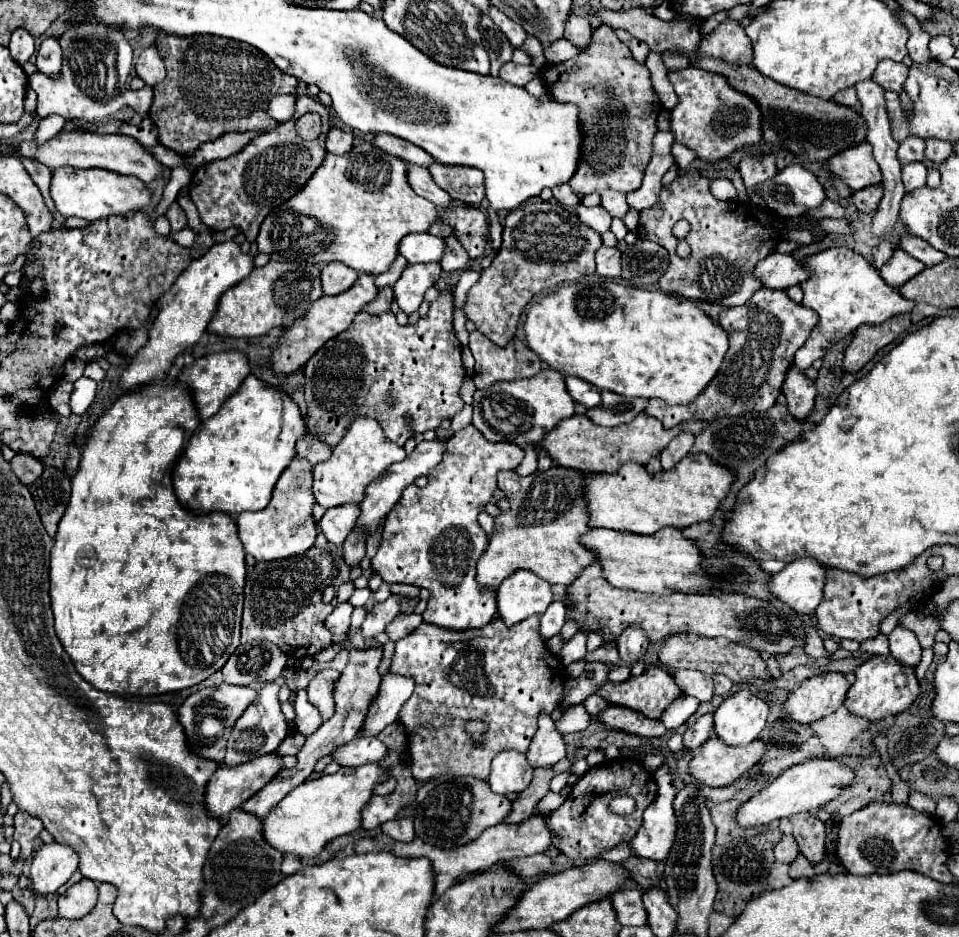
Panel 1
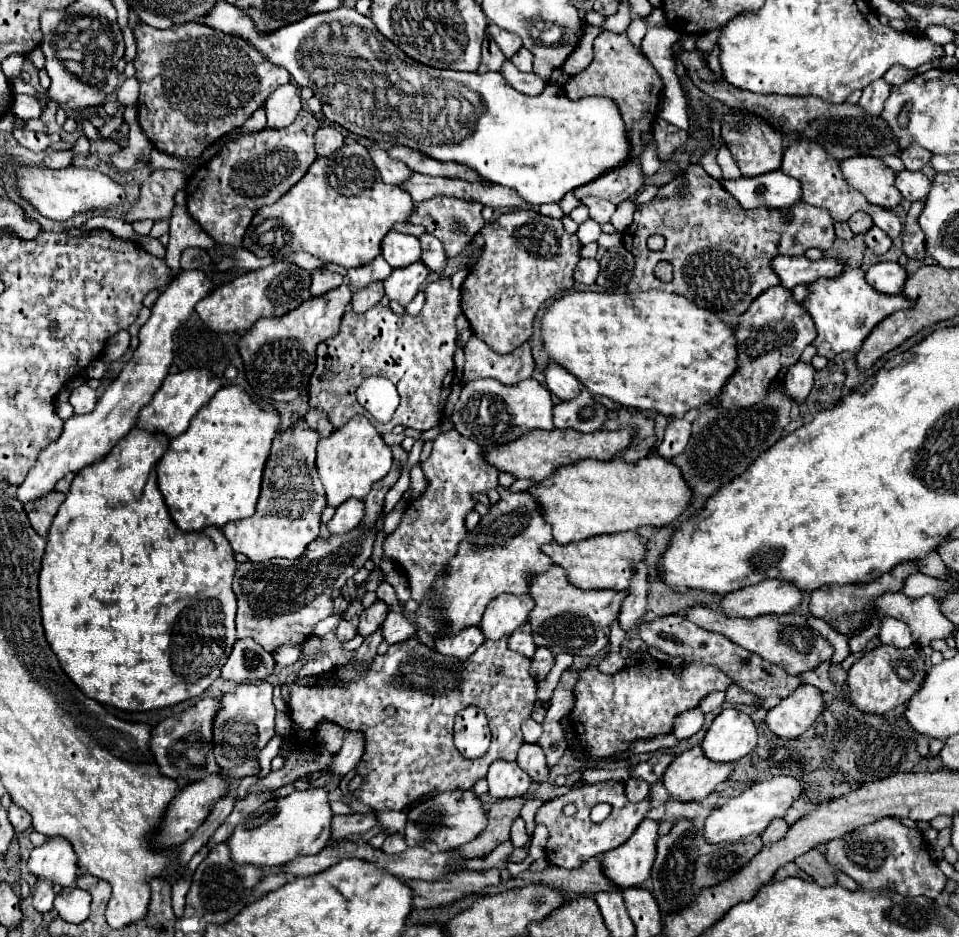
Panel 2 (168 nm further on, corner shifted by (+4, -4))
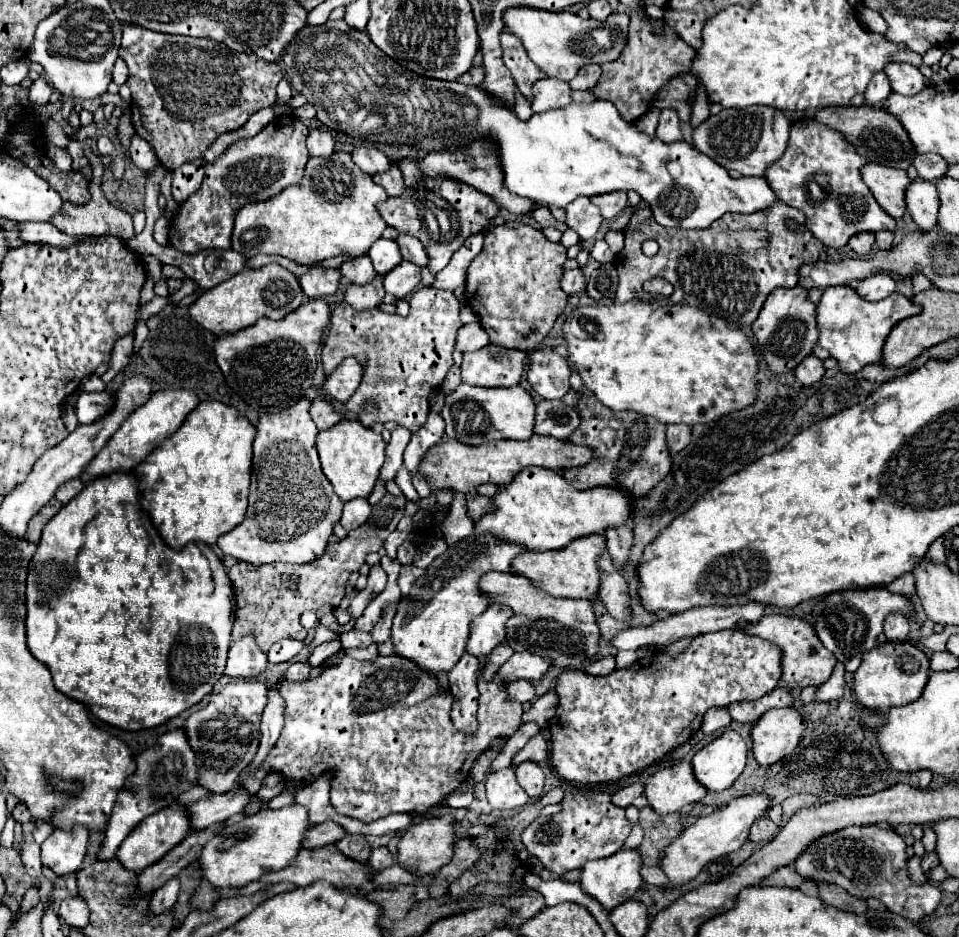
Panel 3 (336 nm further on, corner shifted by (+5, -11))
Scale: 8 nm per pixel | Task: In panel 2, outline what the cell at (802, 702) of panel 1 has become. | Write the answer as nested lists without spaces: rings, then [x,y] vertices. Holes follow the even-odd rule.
[[[802,684],[794,694],[780,700],[780,704],[766,714],[766,722],[776,736],[798,738],[816,722],[818,716],[822,716],[822,710],[826,710],[822,690]]]

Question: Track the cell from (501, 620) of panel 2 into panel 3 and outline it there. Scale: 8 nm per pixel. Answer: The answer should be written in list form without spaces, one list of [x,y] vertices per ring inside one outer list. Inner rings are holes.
[[[489,605],[479,617],[471,621],[465,651],[473,653],[477,659],[487,657],[505,639],[505,623],[511,615],[511,609],[505,605]]]

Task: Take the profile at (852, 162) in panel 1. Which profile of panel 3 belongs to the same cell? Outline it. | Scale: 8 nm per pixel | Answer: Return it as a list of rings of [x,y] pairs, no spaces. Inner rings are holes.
[[[869,163],[861,169],[861,177],[865,185],[871,189],[877,203],[895,219],[901,219],[907,211],[905,191],[909,187],[907,171],[893,169],[881,163]]]

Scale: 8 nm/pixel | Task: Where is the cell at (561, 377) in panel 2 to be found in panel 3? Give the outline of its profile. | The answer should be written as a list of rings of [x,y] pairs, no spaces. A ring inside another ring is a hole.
[[[543,347],[529,353],[527,381],[543,399],[561,399],[569,391],[571,369],[555,349]]]

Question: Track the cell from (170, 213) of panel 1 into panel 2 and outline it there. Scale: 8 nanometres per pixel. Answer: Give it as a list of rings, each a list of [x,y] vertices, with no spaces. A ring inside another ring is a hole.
[[[154,170],[142,184],[140,200],[128,210],[126,222],[134,220],[170,220],[174,194],[184,186],[186,174],[178,170]]]

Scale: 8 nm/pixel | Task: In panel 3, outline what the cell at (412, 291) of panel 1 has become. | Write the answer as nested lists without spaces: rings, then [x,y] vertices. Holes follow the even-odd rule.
[[[401,261],[395,269],[391,269],[385,279],[385,291],[393,293],[397,299],[403,299],[407,293],[411,293],[419,285],[419,267],[413,265],[411,261]]]

